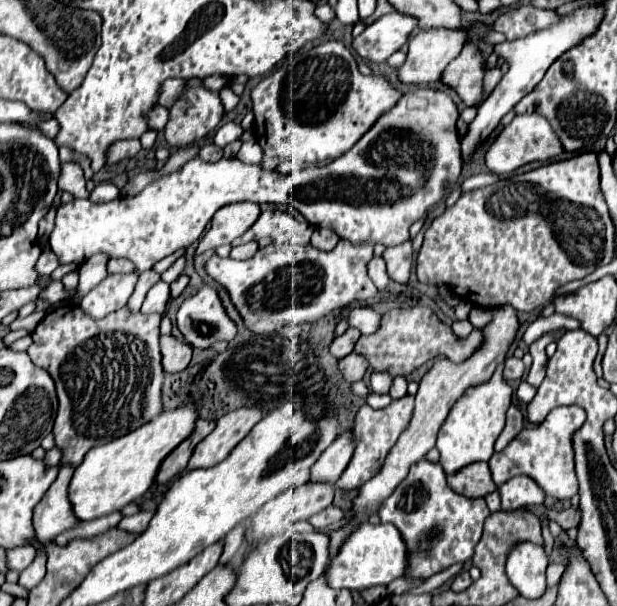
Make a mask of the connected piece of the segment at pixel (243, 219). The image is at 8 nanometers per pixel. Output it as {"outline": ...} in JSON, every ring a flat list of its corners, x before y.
{"outline":[[242,202,242,204,228,204,220,208,214,218,210,230,204,234,196,249,196,254,202,254,210,248,218,248,222,244,230,244,234,238,242,236,260,216,260,206]]}

